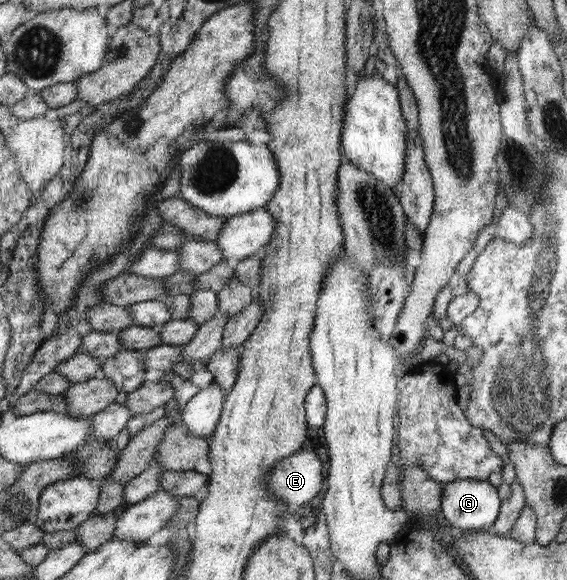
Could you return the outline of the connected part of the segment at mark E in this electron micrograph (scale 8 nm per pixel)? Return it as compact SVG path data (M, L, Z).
M310 451L289 455L274 467L268 486L288 506L306 506L322 489L322 461Z

